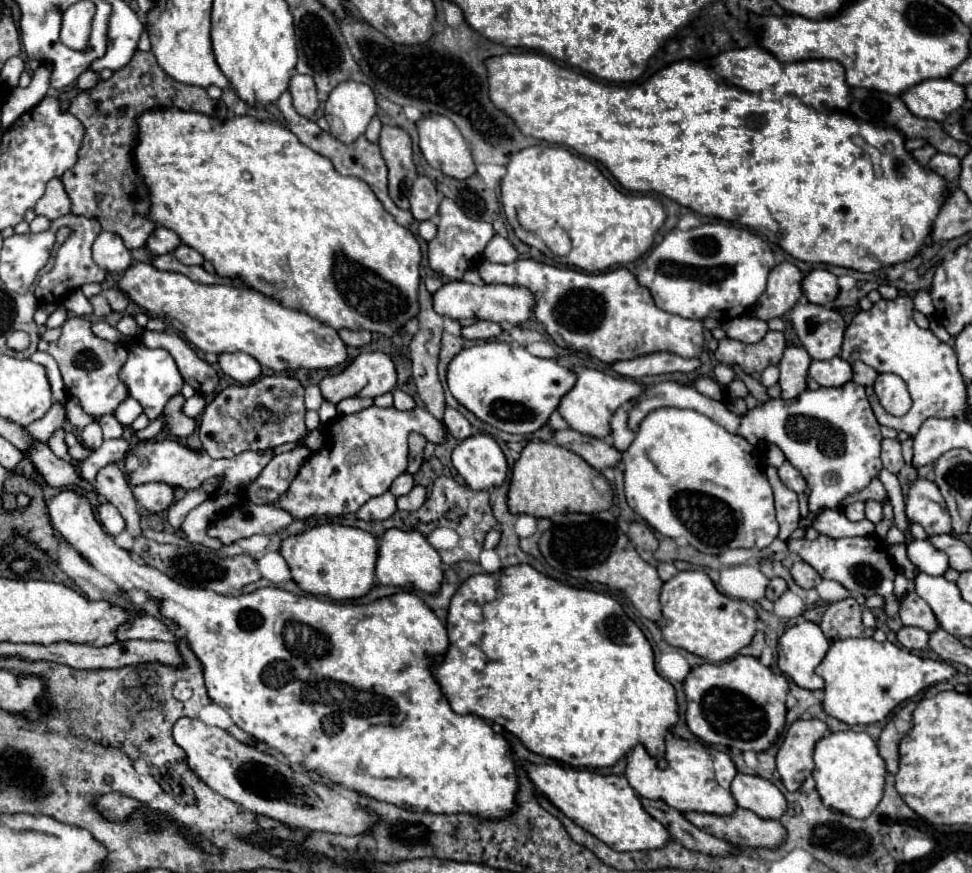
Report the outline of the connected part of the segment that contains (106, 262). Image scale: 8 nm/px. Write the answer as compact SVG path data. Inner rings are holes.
M101 232L95 240L93 260L97 262L97 266L111 274L123 274L133 264L131 252L125 248L121 238L111 232Z

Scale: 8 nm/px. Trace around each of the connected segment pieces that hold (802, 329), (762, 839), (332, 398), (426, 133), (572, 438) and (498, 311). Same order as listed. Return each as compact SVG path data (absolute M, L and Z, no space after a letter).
M795 304L781 318L789 320L801 346L811 354L813 360L829 360L841 354L845 320L837 310L819 304Z
M737 808L731 816L715 816L687 812L685 818L697 828L721 838L737 848L779 848L785 842L787 830L777 820L763 820L757 814Z
M383 352L359 354L347 370L327 376L319 382L321 394L327 402L339 404L343 398L361 396L375 398L391 392L397 384L397 372L391 358Z
M425 114L417 128L421 152L433 168L457 180L467 180L477 172L469 144L449 118Z
M575 430L555 432L553 442L579 454L587 464L591 464L599 472L603 472L605 468L613 468L621 462L621 452L613 444L609 444L607 440L579 434Z
M465 280L447 282L439 292L433 294L433 306L437 314L461 320L461 318L479 318L489 322L509 322L511 326L519 326L533 318L535 296L531 290L523 286L509 286L509 284L483 284L475 286Z

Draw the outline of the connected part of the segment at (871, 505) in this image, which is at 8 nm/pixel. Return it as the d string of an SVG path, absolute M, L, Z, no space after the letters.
M865 502L865 514L867 514L867 520L871 520L873 524L879 524L883 520L883 506L879 502Z

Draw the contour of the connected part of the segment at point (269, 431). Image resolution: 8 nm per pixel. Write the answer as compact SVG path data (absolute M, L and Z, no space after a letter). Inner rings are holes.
M265 376L249 386L229 386L221 390L201 414L199 438L203 450L211 458L233 458L245 450L263 452L301 438L305 438L305 446L311 452L317 452L321 446L325 446L325 426L321 424L317 430L307 434L305 412L303 386L297 378Z

